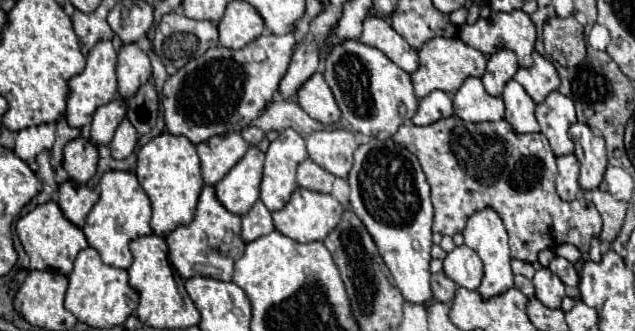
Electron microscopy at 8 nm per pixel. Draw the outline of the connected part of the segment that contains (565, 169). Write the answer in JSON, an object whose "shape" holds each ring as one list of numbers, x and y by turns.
{"shape":[[574,154,570,156,560,156,558,158,558,176,556,176,556,190,558,190,558,196,566,202,574,200,580,192,580,186,578,186,578,160]]}

